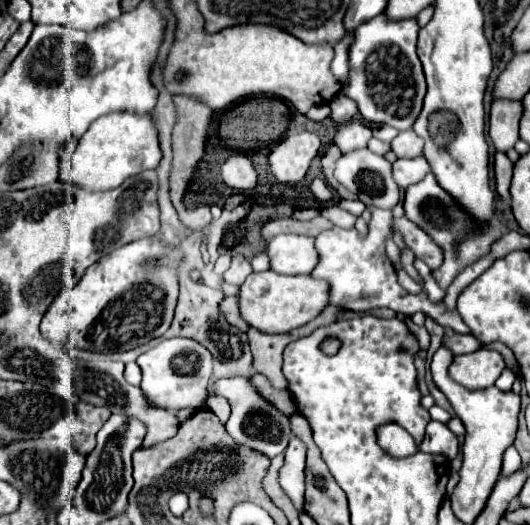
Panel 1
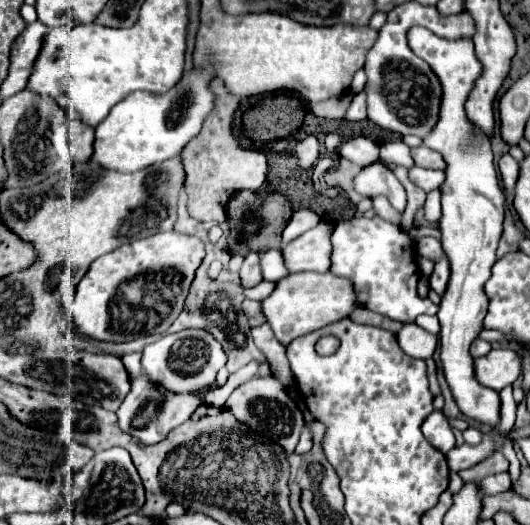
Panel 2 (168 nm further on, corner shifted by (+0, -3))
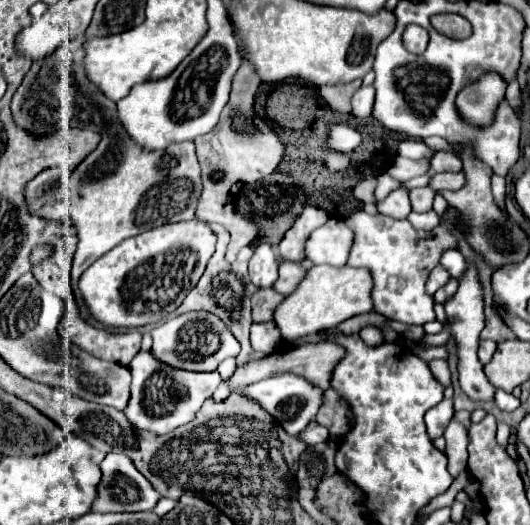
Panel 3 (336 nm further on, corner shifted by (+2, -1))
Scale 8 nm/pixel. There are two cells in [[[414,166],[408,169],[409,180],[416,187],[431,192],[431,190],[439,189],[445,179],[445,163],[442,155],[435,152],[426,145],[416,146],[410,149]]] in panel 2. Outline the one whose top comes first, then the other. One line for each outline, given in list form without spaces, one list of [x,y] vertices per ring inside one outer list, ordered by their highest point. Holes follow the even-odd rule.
[[[426,145],[416,146],[410,149],[414,165],[421,168],[428,169],[440,169],[445,170],[445,163],[442,159],[442,155],[439,152],[435,152]]]
[[[414,165],[408,169],[408,178],[416,187],[427,193],[441,187],[445,179],[445,172],[440,169],[421,168]]]

